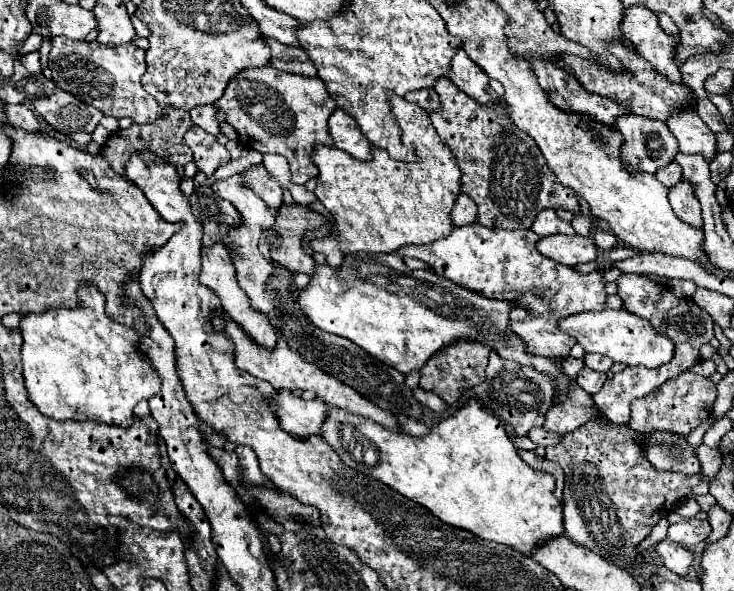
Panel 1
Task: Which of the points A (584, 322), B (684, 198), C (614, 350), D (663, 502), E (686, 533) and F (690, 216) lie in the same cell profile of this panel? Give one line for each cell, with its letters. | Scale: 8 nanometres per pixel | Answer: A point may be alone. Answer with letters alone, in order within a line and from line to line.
A C
B F
D
E

